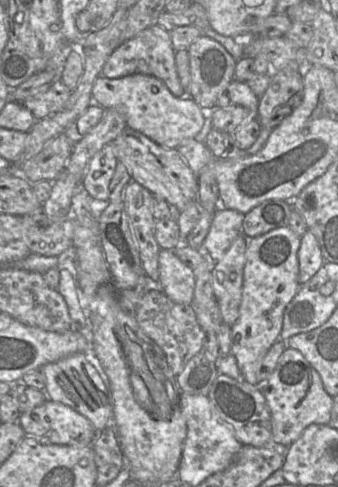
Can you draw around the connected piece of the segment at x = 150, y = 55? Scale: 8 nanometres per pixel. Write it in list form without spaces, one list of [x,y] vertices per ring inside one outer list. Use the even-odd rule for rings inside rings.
[[[154,24],[119,45],[105,62],[101,75],[109,79],[133,74],[151,75],[161,80],[174,96],[185,97],[187,93],[182,88],[178,77],[175,52],[170,32]]]

